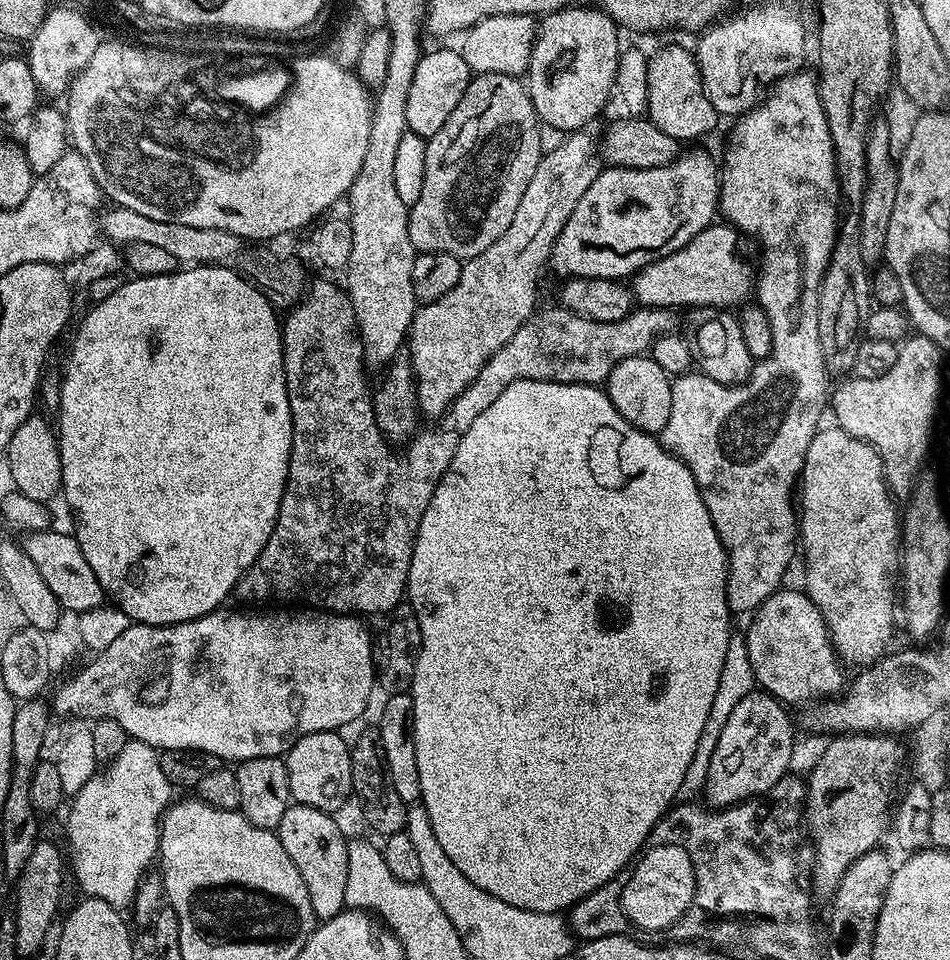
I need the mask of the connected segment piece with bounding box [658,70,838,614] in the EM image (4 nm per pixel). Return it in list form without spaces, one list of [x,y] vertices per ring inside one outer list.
[[[793,70],[787,76],[781,76],[779,80],[771,85],[770,91],[757,103],[755,108],[743,113],[735,121],[737,124],[733,126],[732,133],[728,136],[728,149],[724,152],[724,165],[721,163],[718,168],[718,179],[720,182],[719,215],[731,227],[735,228],[737,233],[743,234],[745,237],[747,237],[746,235],[753,236],[760,243],[760,268],[758,264],[758,275],[754,280],[754,296],[760,299],[761,306],[768,311],[768,316],[772,319],[770,321],[772,352],[768,356],[765,356],[763,360],[755,361],[747,377],[738,384],[719,384],[703,374],[695,374],[696,376],[685,374],[675,377],[671,381],[671,388],[669,390],[670,419],[667,420],[666,426],[658,434],[660,445],[664,448],[665,452],[668,452],[671,456],[676,456],[688,468],[696,483],[697,490],[700,492],[700,498],[704,503],[705,510],[712,519],[713,529],[716,531],[717,538],[721,542],[726,561],[728,611],[732,614],[736,614],[736,612],[751,614],[760,607],[762,602],[766,602],[769,594],[781,587],[782,581],[780,579],[788,572],[788,563],[792,560],[792,551],[797,551],[798,516],[794,511],[794,485],[797,483],[800,468],[804,465],[804,452],[808,449],[808,443],[812,441],[814,435],[812,411],[815,410],[816,403],[820,400],[820,371],[824,368],[823,358],[825,359],[825,357],[822,355],[819,343],[817,343],[813,333],[810,331],[809,321],[808,324],[804,321],[803,306],[796,303],[800,300],[800,276],[819,277],[824,272],[828,263],[834,237],[838,232],[838,216],[836,220],[838,181],[836,179],[835,166],[836,152],[832,149],[832,139],[828,134],[828,123],[822,110],[817,77],[813,73],[811,76],[808,72],[800,71]]]

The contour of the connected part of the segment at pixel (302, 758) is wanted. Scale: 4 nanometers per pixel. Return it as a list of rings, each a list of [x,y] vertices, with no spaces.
[[[339,731],[334,732],[315,732],[314,734],[306,734],[302,738],[298,738],[298,742],[294,742],[292,747],[288,749],[283,757],[286,766],[286,774],[290,782],[290,794],[292,800],[297,804],[305,804],[306,806],[314,806],[318,810],[329,814],[339,813],[339,808],[343,806],[352,796],[352,771],[350,770],[350,762],[352,761],[352,749],[349,741],[343,740]]]

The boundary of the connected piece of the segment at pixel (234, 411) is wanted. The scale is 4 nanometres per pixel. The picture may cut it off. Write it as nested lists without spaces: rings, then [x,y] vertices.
[[[201,264],[188,266],[183,270],[177,270],[165,276],[137,276],[125,279],[124,284],[110,298],[97,300],[91,305],[92,309],[84,316],[76,337],[72,340],[72,349],[68,352],[68,365],[62,371],[60,381],[60,426],[58,424],[58,439],[61,456],[61,482],[63,484],[62,499],[72,507],[72,516],[76,519],[74,535],[78,546],[82,550],[82,558],[90,562],[90,570],[94,570],[94,578],[102,586],[107,599],[115,607],[120,608],[137,624],[181,624],[202,618],[206,614],[216,611],[225,603],[229,595],[235,593],[236,583],[242,578],[242,574],[262,554],[262,546],[270,538],[274,530],[274,522],[278,518],[278,510],[282,502],[282,494],[288,477],[288,463],[290,462],[290,446],[292,445],[292,419],[290,418],[290,402],[286,394],[286,378],[284,377],[284,341],[282,339],[282,324],[278,319],[277,309],[256,289],[256,285],[249,282],[239,271],[234,272],[230,266],[219,264]]]

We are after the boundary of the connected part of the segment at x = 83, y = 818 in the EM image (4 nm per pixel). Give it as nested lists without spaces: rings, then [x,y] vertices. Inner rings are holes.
[[[130,738],[122,752],[105,767],[105,770],[106,774],[100,772],[91,777],[71,799],[72,806],[66,822],[66,852],[71,875],[73,872],[87,897],[94,896],[110,902],[111,905],[124,908],[131,905],[140,881],[149,871],[148,866],[151,862],[153,865],[159,855],[160,824],[164,813],[171,805],[174,786],[162,772],[157,749],[141,740]]]

